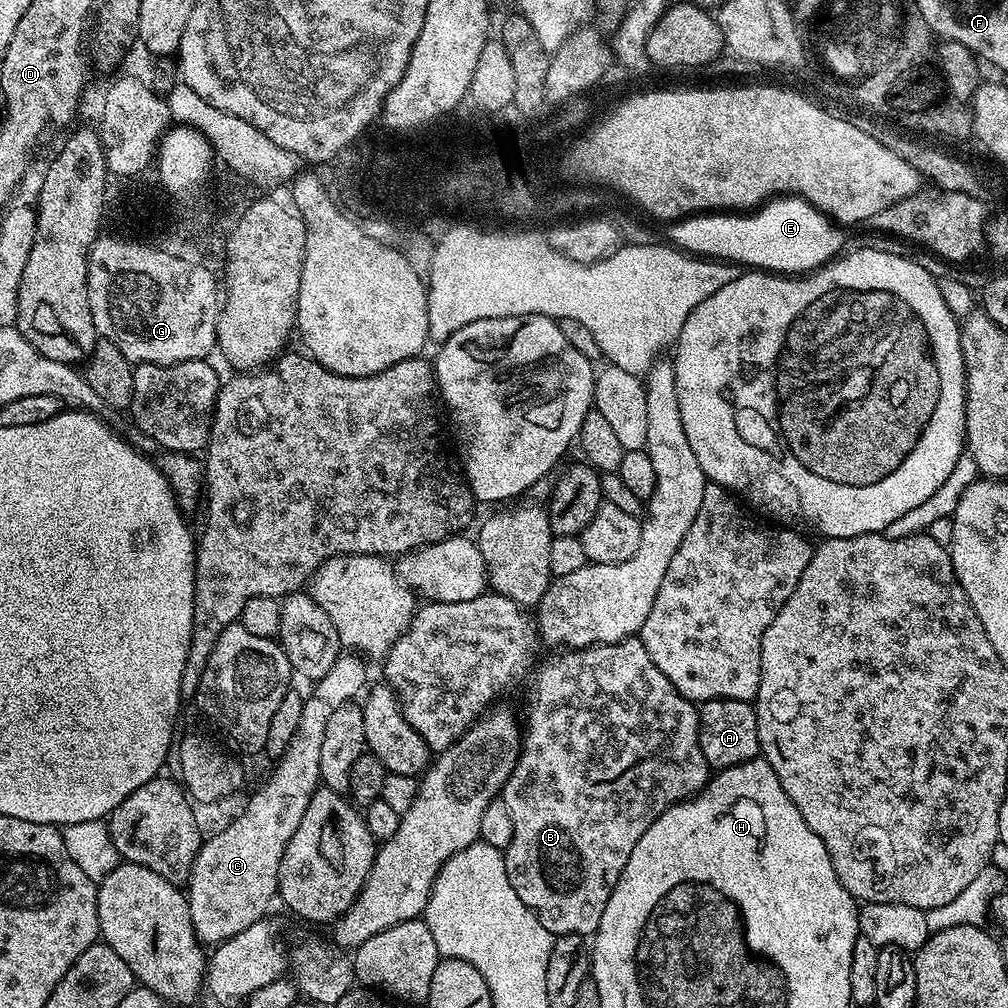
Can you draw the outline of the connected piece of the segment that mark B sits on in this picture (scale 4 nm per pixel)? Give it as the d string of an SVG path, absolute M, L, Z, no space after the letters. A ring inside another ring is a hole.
M638 638L619 640L613 644L592 644L588 648L564 650L553 664L548 664L536 676L532 684L532 709L528 712L528 728L526 724L526 743L521 747L520 758L502 789L502 798L506 806L510 806L510 819L514 822L514 838L510 838L510 846L503 849L506 862L506 874L510 878L510 886L514 886L514 894L522 898L524 905L531 910L546 926L553 937L583 936L591 937L602 922L602 910L606 910L606 902L610 902L610 894L626 866L626 858L630 858L630 850L646 834L656 817L662 815L667 808L691 800L697 792L704 789L710 779L710 769L702 754L700 745L700 713L693 701L683 696L675 686L654 666L650 654L646 654L646 646Z

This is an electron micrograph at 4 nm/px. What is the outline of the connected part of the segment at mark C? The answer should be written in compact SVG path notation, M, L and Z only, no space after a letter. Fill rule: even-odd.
M341 655L340 659L334 662L334 666L330 666L330 674L326 674L311 685L312 693L304 696L302 718L298 721L298 730L294 730L294 738L290 738L286 750L275 761L276 769L273 770L268 781L249 798L248 805L241 810L240 816L234 817L217 836L212 836L209 840L207 837L201 843L196 860L192 864L192 872L186 881L188 910L201 945L221 944L223 940L228 940L234 934L246 930L246 926L263 920L269 915L268 903L272 899L274 901L277 899L280 887L278 874L282 854L290 838L294 836L298 822L302 822L302 814L306 812L310 798L315 794L316 789L321 787L320 766L324 762L322 737L326 735L326 722L330 722L330 714L334 714L338 706L353 703L365 691L369 680L363 663L365 664L365 661L359 655Z

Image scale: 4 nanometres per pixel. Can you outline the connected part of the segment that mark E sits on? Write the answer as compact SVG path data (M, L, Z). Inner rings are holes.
M797 196L771 199L749 214L694 214L673 221L667 228L669 243L681 251L776 274L804 274L823 267L843 251L845 232Z

